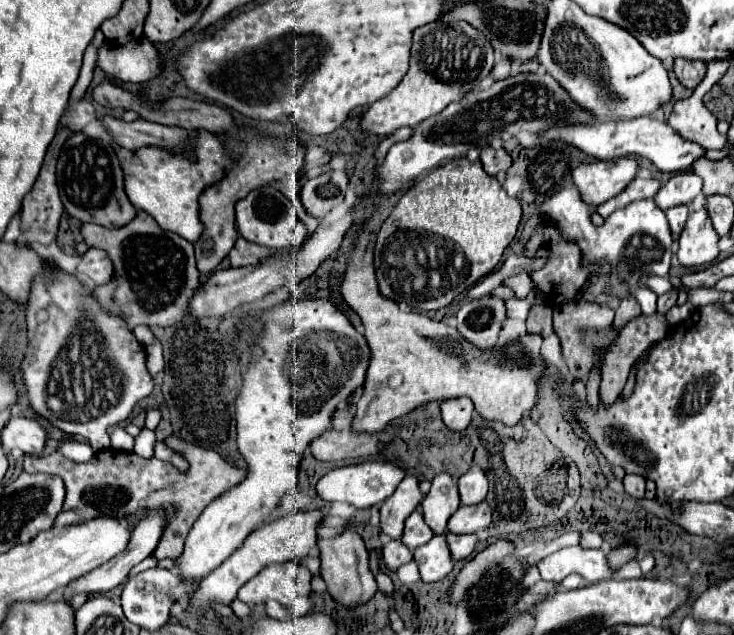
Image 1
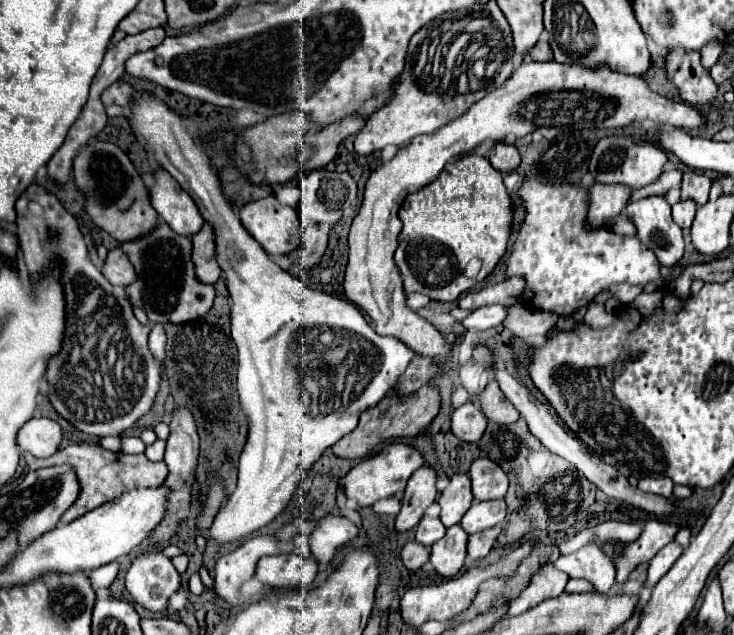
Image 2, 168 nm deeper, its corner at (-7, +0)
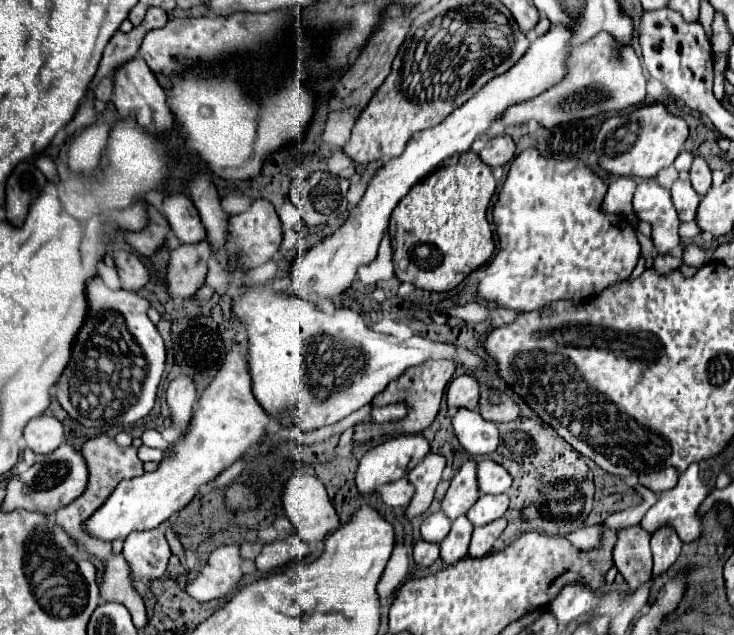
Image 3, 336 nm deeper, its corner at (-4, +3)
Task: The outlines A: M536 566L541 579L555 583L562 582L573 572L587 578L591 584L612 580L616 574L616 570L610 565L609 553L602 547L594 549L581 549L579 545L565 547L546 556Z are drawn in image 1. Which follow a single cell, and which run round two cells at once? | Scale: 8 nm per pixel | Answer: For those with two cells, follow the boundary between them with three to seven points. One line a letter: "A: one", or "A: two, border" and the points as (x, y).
A: one

